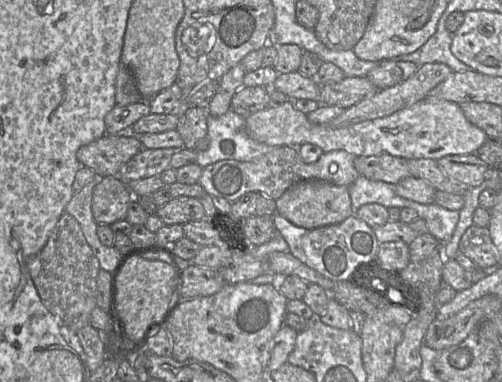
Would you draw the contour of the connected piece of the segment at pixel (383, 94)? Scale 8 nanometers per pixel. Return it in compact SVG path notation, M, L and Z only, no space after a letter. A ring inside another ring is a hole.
M427 63L421 65L407 80L392 87L378 89L378 91L370 97L344 109L344 111L339 116L332 119L328 125L333 128L341 128L366 120L389 116L394 112L410 107L423 100L426 96L428 96L432 89L445 80L452 72L452 69L443 63Z

